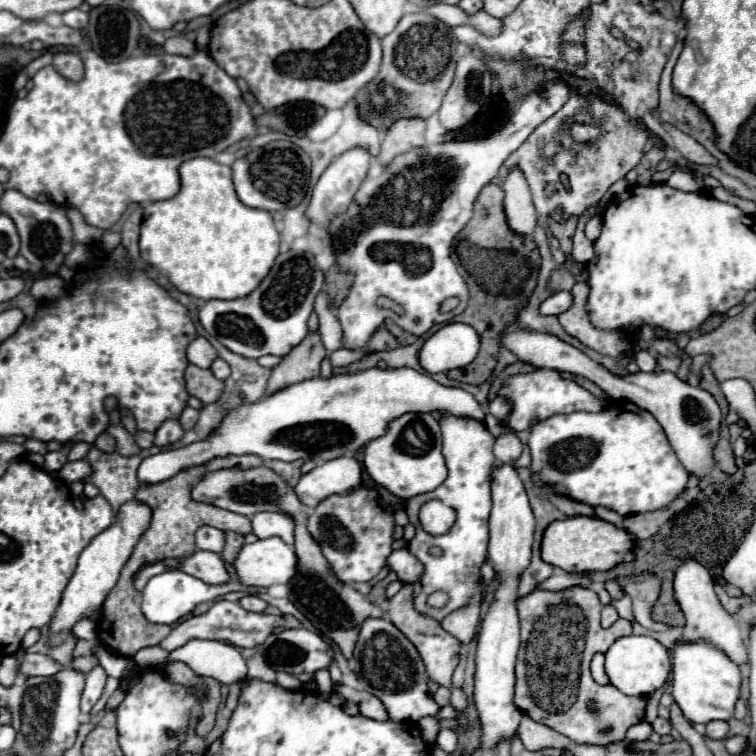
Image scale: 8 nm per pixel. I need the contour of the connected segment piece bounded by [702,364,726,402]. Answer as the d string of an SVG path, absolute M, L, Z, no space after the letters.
M706 364L704 368L702 368L702 388L704 390L712 390L712 394L714 394L714 398L718 400L718 402L726 402L726 398L724 398L724 394L722 394L722 390L720 390L720 382L716 380L716 376L712 374L712 368Z

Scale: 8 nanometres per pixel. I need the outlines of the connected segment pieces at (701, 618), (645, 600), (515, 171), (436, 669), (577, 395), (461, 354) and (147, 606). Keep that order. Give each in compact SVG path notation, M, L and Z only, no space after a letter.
M688 560L684 562L678 570L676 570L676 578L674 578L674 592L676 592L676 600L686 616L686 624L684 624L684 640L708 640L710 644L714 644L716 648L720 648L728 658L732 658L732 662L736 664L744 664L748 650L744 644L744 630L738 624L738 620L728 614L724 610L724 606L720 604L716 592L714 592L714 578L708 574L708 570L696 562L696 560Z
M644 572L644 574L636 574L636 576L618 578L616 582L632 598L636 622L640 622L644 628L650 628L650 630L668 630L670 628L668 624L652 620L652 608L660 596L662 578L658 578L656 574Z
M512 168L508 172L502 188L506 192L504 210L506 210L508 226L516 234L528 238L538 224L538 214L536 214L536 208L532 206L532 194L520 168Z
M406 584L402 586L402 590L390 600L390 610L388 610L388 616L392 620L392 624L418 648L424 664L426 664L426 672L430 676L430 680L442 684L442 686L452 686L452 672L454 668L458 666L460 662L460 642L456 638L452 638L452 634L448 634L440 622L420 614L416 608L414 608L414 596L412 596L412 586Z
M546 368L530 372L530 374L512 376L502 386L500 394L510 398L510 402L512 402L512 414L506 422L506 426L516 430L516 432L530 430L536 422L540 422L548 416L554 416L554 414L568 414L568 412L578 412L578 410L600 412L604 408L604 404L598 398L594 398L586 388L582 388L574 380L564 380L558 372L546 370Z
M450 322L434 332L420 348L420 364L426 372L448 372L468 366L480 348L476 330L468 324Z
M166 570L166 572L154 576L146 584L146 588L142 590L142 614L146 616L148 622L174 624L180 618L184 618L186 614L190 614L194 610L194 606L198 606L200 602L212 602L218 596L222 596L226 592L234 592L234 590L246 590L246 592L250 592L250 588L244 586L244 584L240 584L236 578L232 578L226 584L212 586L212 584L206 584L206 582L202 582L202 580L186 574L182 570Z

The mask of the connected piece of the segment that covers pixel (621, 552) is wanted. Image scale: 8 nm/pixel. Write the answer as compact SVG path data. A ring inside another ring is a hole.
M566 518L552 522L542 538L542 560L558 566L570 574L586 574L586 572L606 572L612 570L616 564L624 562L626 556L632 552L634 540L630 532L618 528L600 518Z

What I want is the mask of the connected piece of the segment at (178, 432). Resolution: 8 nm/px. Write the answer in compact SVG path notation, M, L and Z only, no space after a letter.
M166 420L166 422L156 430L156 440L154 440L154 444L156 444L158 448L162 448L162 446L168 446L168 444L178 442L182 436L184 436L184 430L180 428L180 422L178 422L178 420Z

